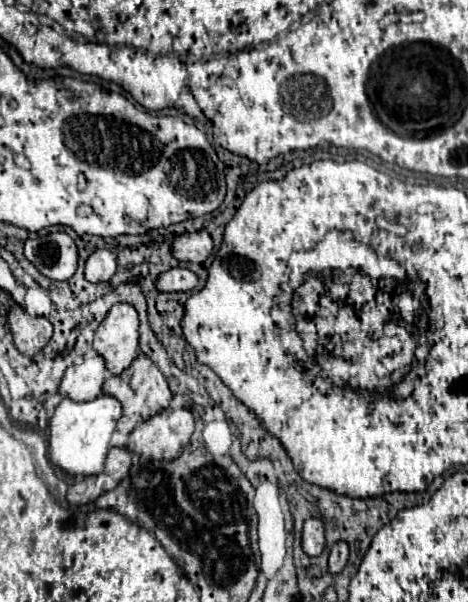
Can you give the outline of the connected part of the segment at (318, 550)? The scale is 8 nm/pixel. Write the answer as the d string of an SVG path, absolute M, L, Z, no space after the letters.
M308 518L304 522L304 532L302 532L302 548L310 556L322 554L326 546L326 536L324 536L324 522L320 518Z

